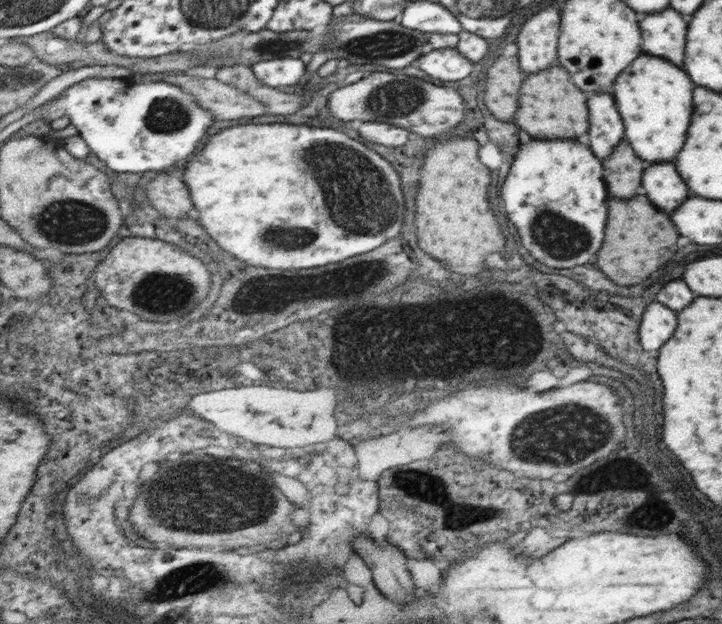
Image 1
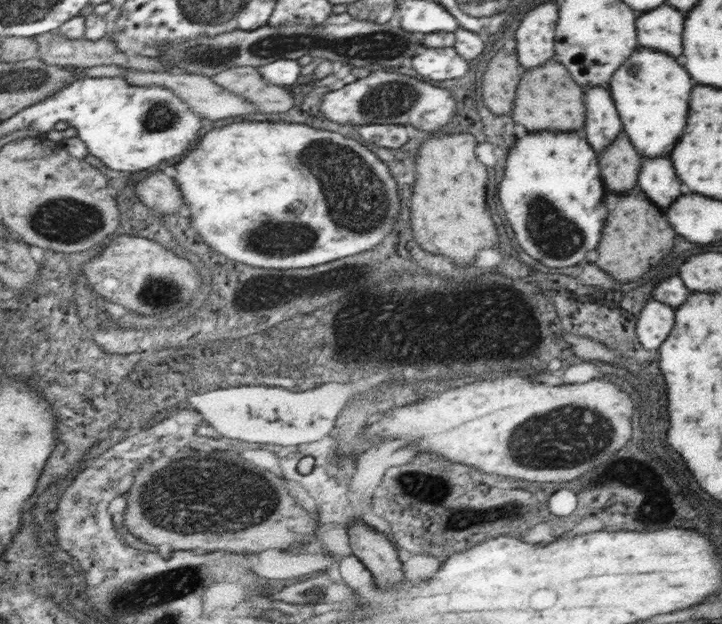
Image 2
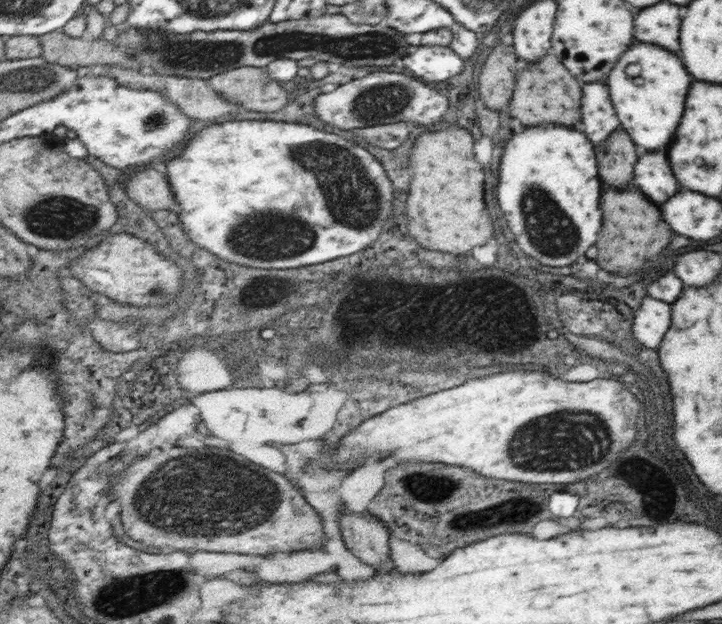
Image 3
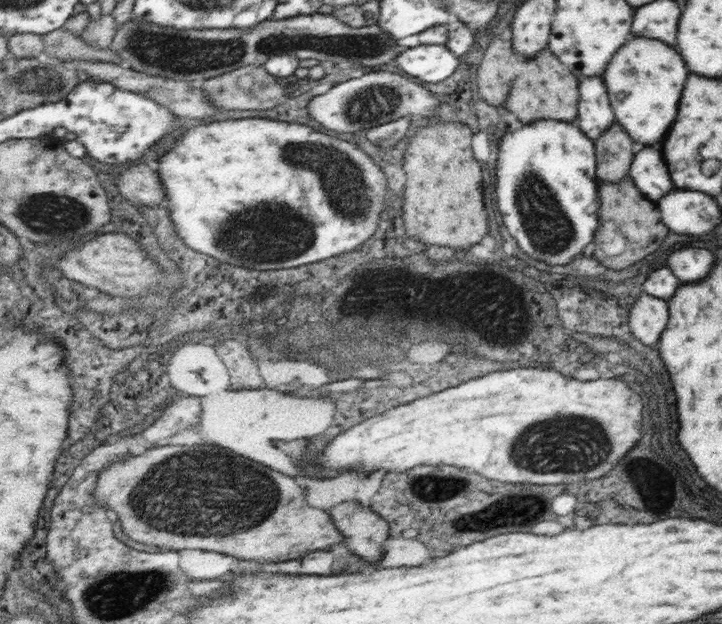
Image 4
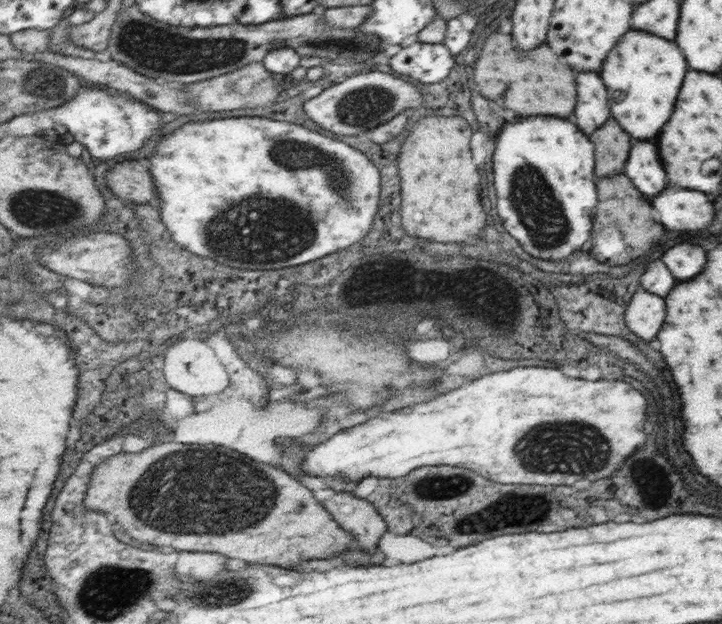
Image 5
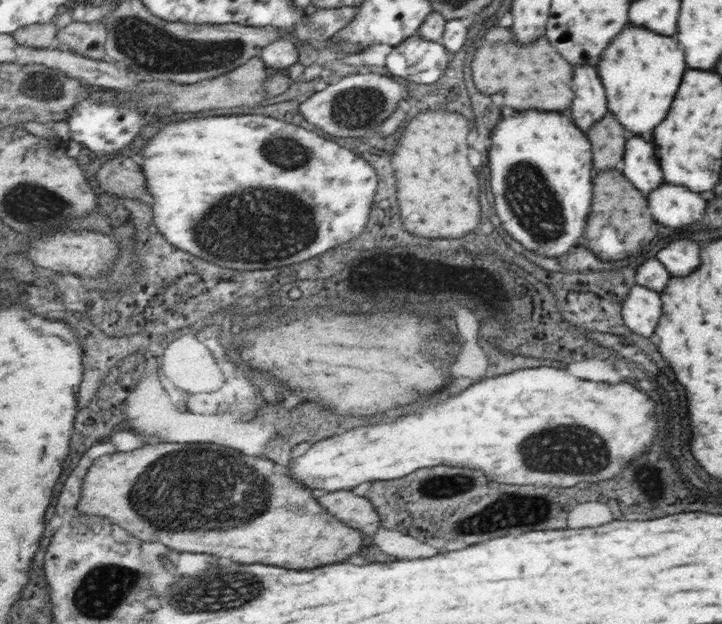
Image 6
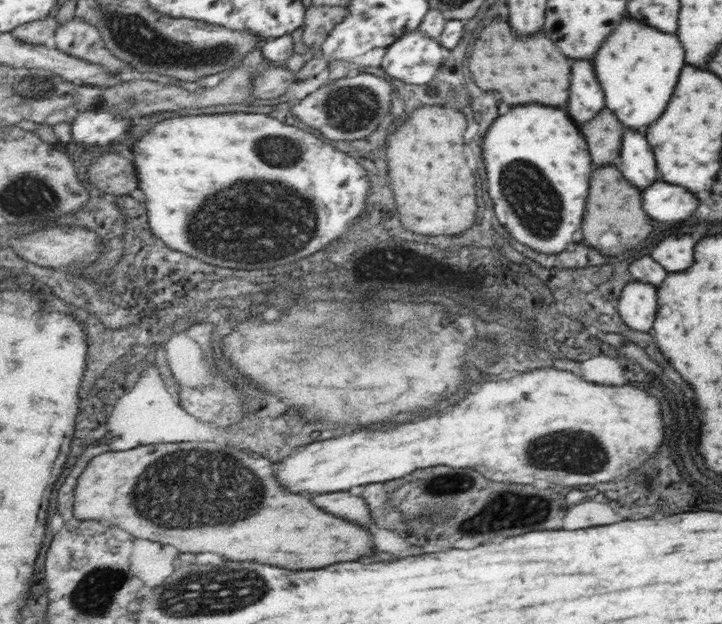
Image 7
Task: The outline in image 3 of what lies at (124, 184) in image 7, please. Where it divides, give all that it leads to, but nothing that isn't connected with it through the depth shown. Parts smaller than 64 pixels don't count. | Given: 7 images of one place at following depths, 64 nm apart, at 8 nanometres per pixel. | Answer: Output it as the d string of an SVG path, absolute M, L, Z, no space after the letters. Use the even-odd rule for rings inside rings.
M140 170L132 174L132 180L126 184L130 196L153 211L179 210L178 197L174 194L170 177L164 172Z

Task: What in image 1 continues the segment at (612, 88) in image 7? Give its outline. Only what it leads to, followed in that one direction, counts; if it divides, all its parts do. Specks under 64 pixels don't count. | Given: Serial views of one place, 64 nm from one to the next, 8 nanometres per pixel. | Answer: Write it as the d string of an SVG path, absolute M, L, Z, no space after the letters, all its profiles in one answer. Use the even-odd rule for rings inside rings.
M642 56L618 84L618 92L613 92L617 108L625 126L625 139L634 144L634 152L648 162L672 162L686 142L686 132L692 118L692 92L694 84L684 70L674 64L656 58Z

